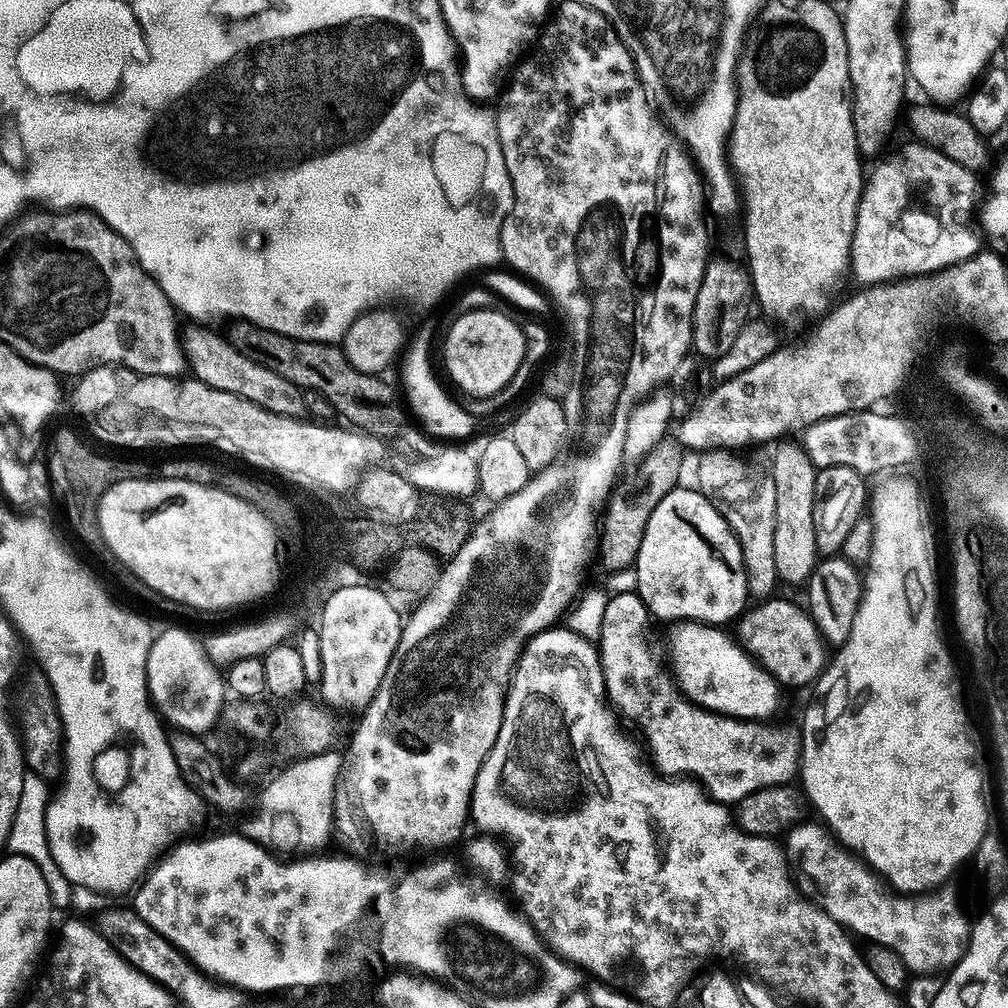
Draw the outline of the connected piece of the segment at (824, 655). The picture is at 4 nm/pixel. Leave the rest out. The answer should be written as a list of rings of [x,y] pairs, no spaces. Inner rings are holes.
[[[769,598],[759,603],[752,613],[749,611],[739,621],[739,643],[744,651],[785,689],[815,685],[830,659],[826,641],[801,605],[799,608],[788,600],[776,599]]]

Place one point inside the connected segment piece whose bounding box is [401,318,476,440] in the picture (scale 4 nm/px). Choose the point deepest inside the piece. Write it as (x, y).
(441, 416)

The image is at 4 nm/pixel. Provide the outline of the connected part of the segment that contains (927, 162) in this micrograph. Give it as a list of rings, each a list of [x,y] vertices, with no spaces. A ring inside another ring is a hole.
[[[917,140],[910,142],[894,153],[892,158],[880,163],[872,174],[870,172],[861,191],[849,267],[868,286],[891,283],[910,276],[928,275],[948,268],[975,256],[982,246],[970,230],[971,227],[958,225],[960,214],[963,214],[966,223],[971,221],[979,180],[977,173],[954,162],[937,148]],[[912,193],[918,197],[918,206],[910,205]]]

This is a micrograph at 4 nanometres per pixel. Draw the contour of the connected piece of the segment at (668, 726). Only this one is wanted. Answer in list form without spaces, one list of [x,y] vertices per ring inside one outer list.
[[[613,591],[606,602],[606,614],[602,614],[598,651],[607,703],[617,713],[620,711],[630,723],[640,727],[640,732],[648,743],[648,752],[652,755],[651,763],[655,771],[668,778],[697,776],[701,780],[699,783],[703,791],[712,800],[725,806],[735,805],[742,798],[746,798],[746,794],[754,794],[763,788],[787,785],[791,781],[788,779],[791,776],[793,779],[800,767],[800,749],[797,741],[792,741],[786,733],[776,728],[767,728],[767,723],[709,712],[707,708],[693,704],[680,691],[680,685],[676,683],[673,673],[666,664],[664,669],[659,654],[652,649],[652,644],[648,641],[648,620],[650,621],[649,610],[635,591]]]

